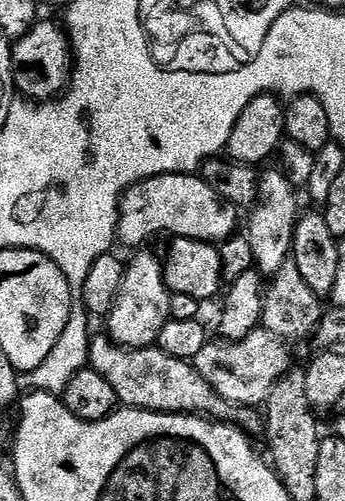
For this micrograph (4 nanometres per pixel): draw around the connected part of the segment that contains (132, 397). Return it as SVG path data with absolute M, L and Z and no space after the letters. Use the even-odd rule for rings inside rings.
M97 334L90 345L91 370L102 373L114 388L117 400L125 408L137 411L162 411L170 415L199 415L216 421L231 421L245 432L261 430L262 419L251 407L226 401L212 388L187 359L170 357L159 346L121 347L107 334Z

